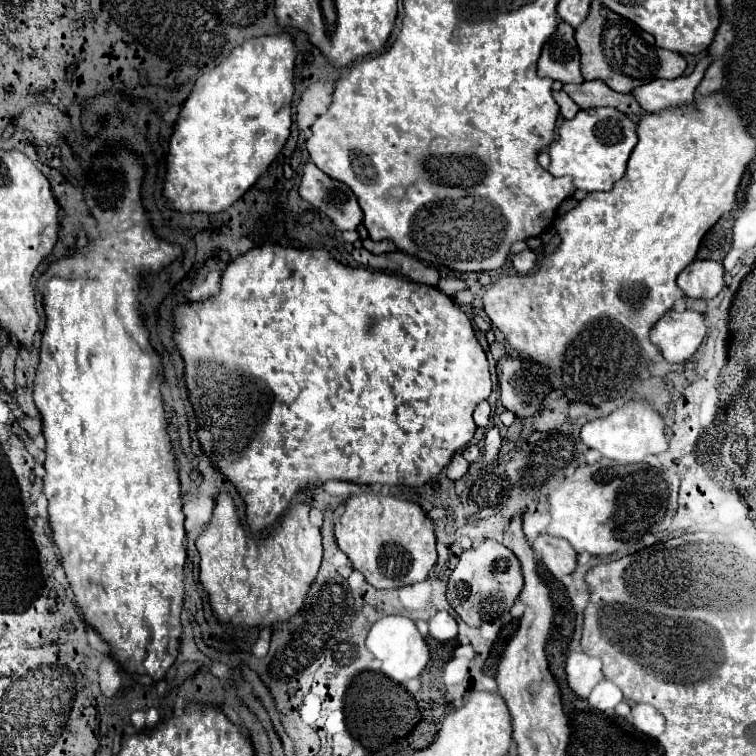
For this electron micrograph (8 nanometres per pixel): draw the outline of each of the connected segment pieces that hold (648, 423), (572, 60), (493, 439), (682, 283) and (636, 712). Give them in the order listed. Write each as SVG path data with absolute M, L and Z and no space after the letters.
M628 401L608 417L586 423L580 431L580 437L584 445L600 451L602 457L622 465L642 463L646 457L660 455L668 449L668 441L664 437L664 423L646 401Z
M560 23L554 39L548 39L548 43L544 45L538 59L538 75L562 83L584 81L580 73L580 51L576 47L574 29L568 23Z
M494 425L488 433L486 433L486 439L484 439L484 461L494 461L496 455L498 455L498 449L500 449L500 431L498 427Z
M696 259L678 275L678 287L686 297L714 299L724 287L724 267L716 261Z
M638 703L638 705L632 707L630 721L638 731L642 731L650 737L658 737L664 731L662 713L656 707L650 707L646 703Z

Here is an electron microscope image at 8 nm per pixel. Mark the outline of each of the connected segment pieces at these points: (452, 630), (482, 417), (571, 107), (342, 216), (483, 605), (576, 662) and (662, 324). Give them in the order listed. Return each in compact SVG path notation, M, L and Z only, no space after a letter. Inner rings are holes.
M438 611L432 619L430 619L430 637L434 637L436 641L448 641L454 639L458 633L458 625L456 619L448 613L448 611Z
M482 401L478 407L476 407L476 411L474 411L474 421L476 421L476 425L478 427L488 427L488 423L490 423L490 403L488 401Z
M556 91L556 93L554 93L554 99L556 99L556 103L560 105L560 113L562 113L566 119L574 119L574 115L580 111L578 105L576 105L564 91Z
M314 163L304 165L304 175L300 181L300 197L310 205L316 205L340 231L354 231L364 215L358 205L356 195L344 183L324 175Z
M488 539L480 547L468 549L460 555L460 561L448 581L448 601L466 625L478 627L484 621L492 621L508 613L522 591L522 585L524 579L516 555L498 541Z
M584 651L570 653L566 659L566 675L572 691L576 691L580 697L588 697L596 683L604 679L602 661L586 655Z
M670 311L650 331L668 363L686 363L708 335L704 315L698 311Z

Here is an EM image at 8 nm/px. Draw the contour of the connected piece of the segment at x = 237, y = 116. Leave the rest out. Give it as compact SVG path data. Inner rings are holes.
M290 33L254 37L232 49L232 53L222 63L196 79L194 89L184 101L176 119L166 159L168 173L164 195L178 211L224 211L236 203L270 167L290 137L296 55L298 49Z

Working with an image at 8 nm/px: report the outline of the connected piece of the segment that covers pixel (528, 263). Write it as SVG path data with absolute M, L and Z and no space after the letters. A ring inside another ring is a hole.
M524 249L518 255L512 255L512 265L518 273L528 273L534 267L534 261L536 261L536 255L530 249Z

